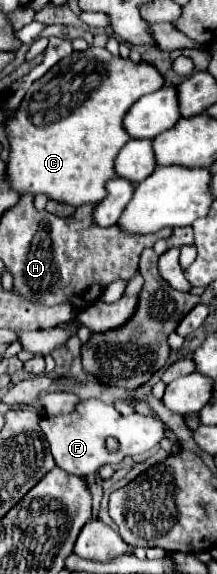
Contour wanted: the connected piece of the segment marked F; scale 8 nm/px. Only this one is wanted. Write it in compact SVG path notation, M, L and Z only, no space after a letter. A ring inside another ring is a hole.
M96 398L80 400L74 412L58 414L58 416L42 416L40 428L50 444L56 466L80 478L86 478L98 472L104 464L120 464L126 456L144 454L146 450L154 448L164 438L164 426L160 420L154 420L150 416L140 416L140 414L122 416L114 406ZM108 436L114 436L120 440L118 454L110 454L104 448L104 440Z

